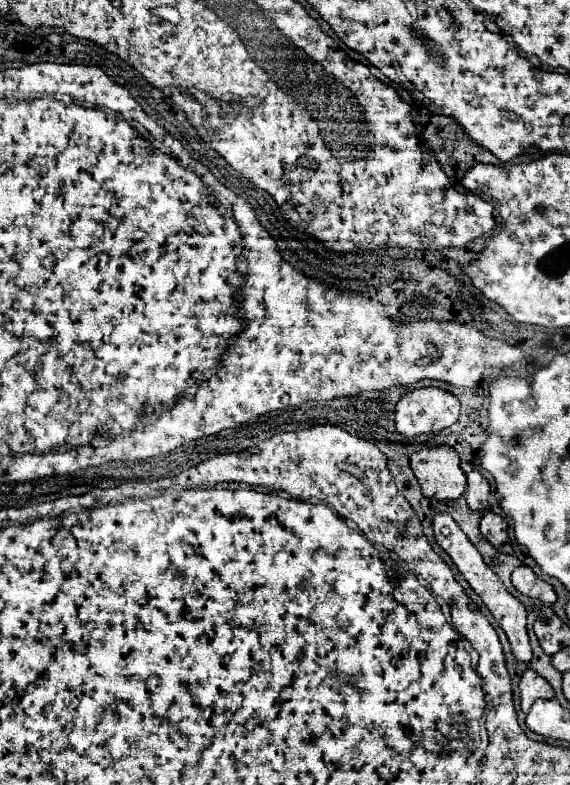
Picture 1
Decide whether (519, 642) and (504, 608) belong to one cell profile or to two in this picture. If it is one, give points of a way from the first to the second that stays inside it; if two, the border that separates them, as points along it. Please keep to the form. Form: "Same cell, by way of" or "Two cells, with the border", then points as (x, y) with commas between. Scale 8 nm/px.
Same cell, by way of (512, 620)

